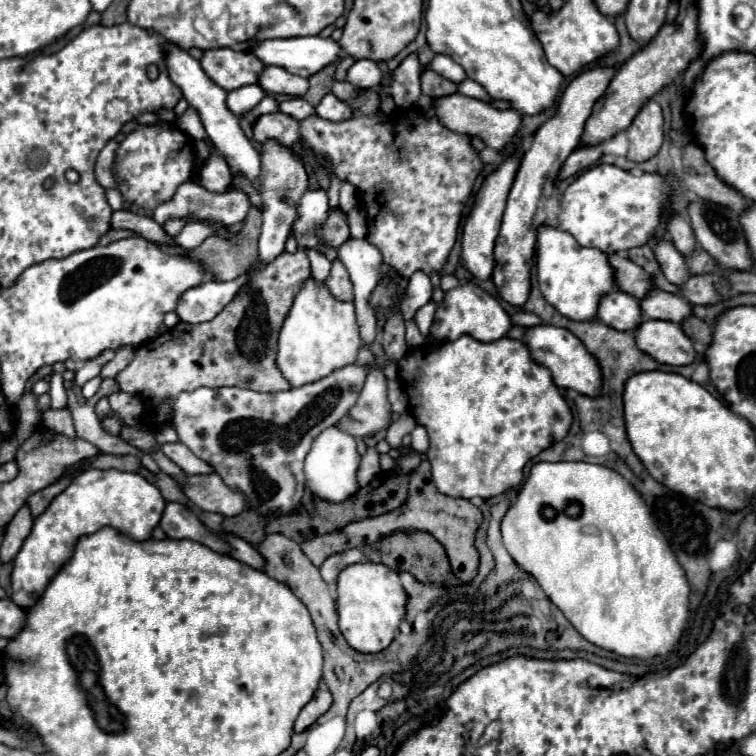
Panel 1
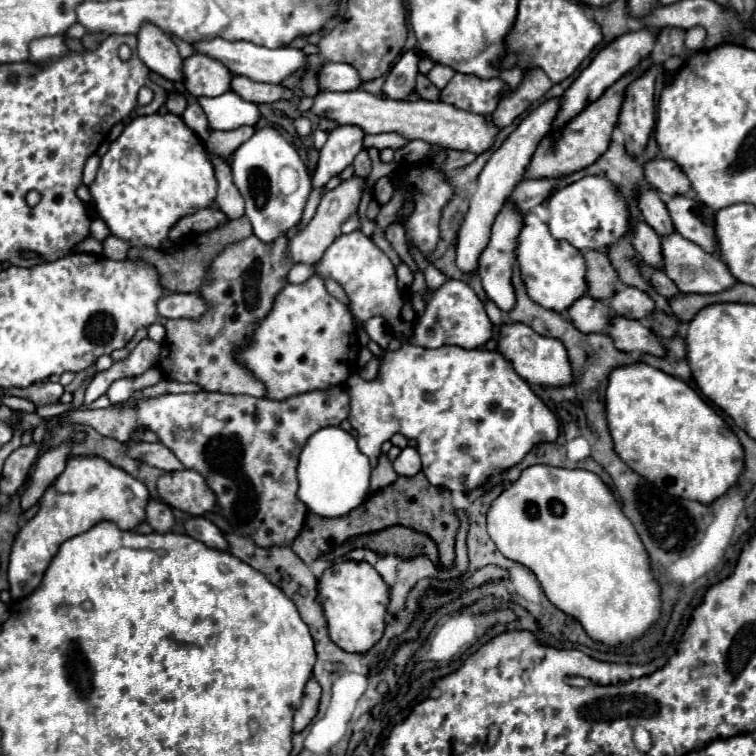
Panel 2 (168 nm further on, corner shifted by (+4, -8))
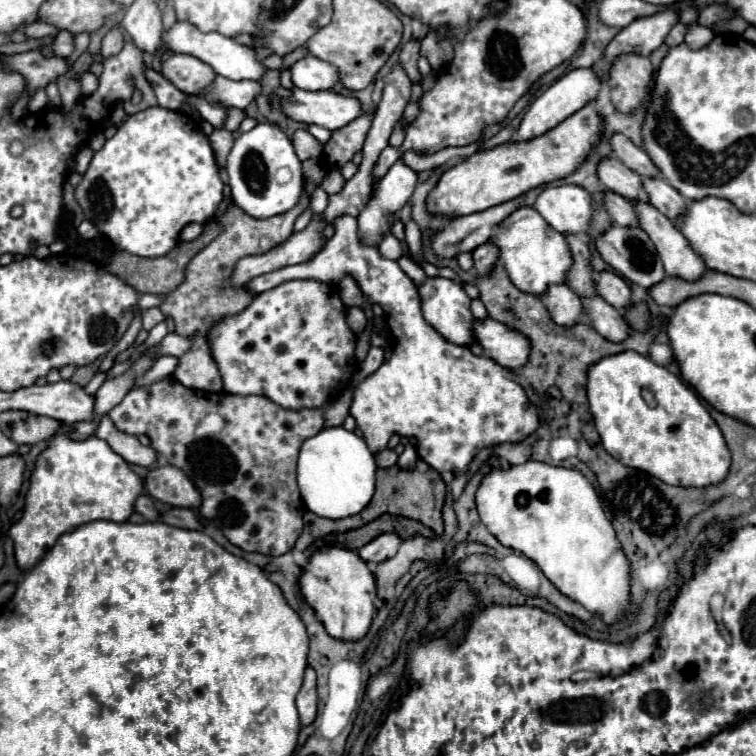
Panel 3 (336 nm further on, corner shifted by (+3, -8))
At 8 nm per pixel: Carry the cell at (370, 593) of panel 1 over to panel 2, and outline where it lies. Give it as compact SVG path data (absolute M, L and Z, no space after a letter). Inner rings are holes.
M336 561L328 565L318 581L318 601L322 603L330 639L344 651L366 653L384 633L384 613L388 605L388 585L368 563Z

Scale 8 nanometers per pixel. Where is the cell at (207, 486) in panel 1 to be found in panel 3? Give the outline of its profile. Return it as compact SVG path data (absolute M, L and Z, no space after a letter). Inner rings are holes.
M163 465L149 469L145 487L151 497L169 503L171 507L187 507L199 509L201 491L193 485L193 481L177 467Z

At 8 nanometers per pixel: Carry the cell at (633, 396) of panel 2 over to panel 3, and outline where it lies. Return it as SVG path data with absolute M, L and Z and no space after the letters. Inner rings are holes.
M635 351L601 359L589 369L589 407L603 447L627 467L641 469L667 485L709 487L721 483L731 467L731 451L697 393L665 367ZM649 389L657 405L649 407L641 391Z

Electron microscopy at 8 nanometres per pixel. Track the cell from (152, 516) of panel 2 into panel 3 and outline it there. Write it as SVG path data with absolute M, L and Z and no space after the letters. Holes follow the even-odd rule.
M141 495L135 501L135 511L139 511L147 521L157 521L159 519L159 511L153 505L153 499L149 495Z

